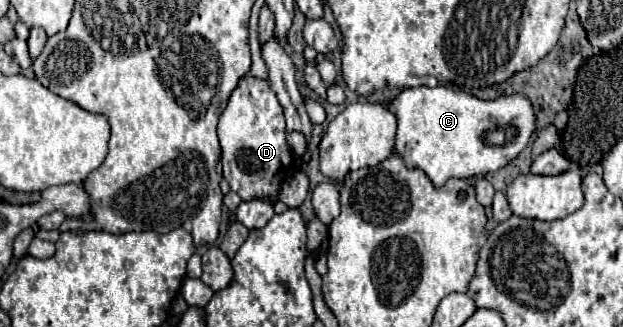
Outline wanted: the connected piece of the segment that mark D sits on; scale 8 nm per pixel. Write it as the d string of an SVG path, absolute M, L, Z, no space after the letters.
M251 74L239 80L239 86L219 118L217 134L223 150L223 178L229 182L231 190L243 200L277 196L283 182L293 174L293 154L287 144L283 108L267 80L257 80Z

